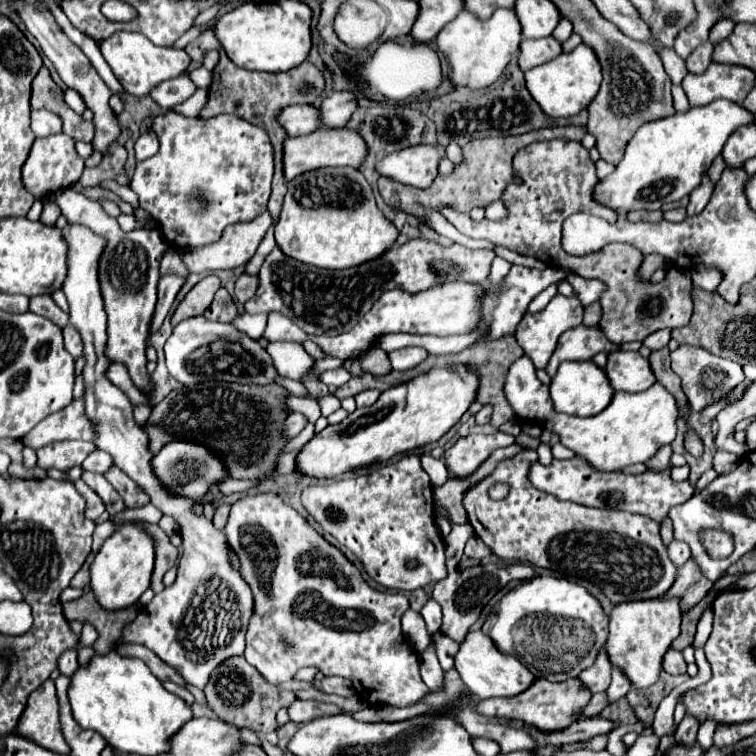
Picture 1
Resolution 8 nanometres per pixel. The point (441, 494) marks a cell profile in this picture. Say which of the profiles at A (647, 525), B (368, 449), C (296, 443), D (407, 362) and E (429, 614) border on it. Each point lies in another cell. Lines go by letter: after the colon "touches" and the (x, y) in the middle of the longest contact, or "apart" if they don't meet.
A: touches (481, 481)
B: apart
C: apart
D: apart
E: apart

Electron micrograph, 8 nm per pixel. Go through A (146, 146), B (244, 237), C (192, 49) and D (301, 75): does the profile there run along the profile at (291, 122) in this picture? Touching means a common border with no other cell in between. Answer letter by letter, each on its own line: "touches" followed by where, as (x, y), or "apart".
A: apart
B: apart
C: apart
D: touches (285, 107)

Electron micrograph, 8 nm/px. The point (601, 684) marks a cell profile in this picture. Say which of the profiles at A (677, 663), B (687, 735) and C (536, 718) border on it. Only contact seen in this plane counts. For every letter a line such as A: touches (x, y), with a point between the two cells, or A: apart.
A: apart
B: apart
C: touches (585, 685)

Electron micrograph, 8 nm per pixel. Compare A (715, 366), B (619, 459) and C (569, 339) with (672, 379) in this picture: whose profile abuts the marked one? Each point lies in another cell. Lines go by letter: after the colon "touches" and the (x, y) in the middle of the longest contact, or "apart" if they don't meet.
A: touches (679, 378)
B: touches (671, 394)
C: apart

